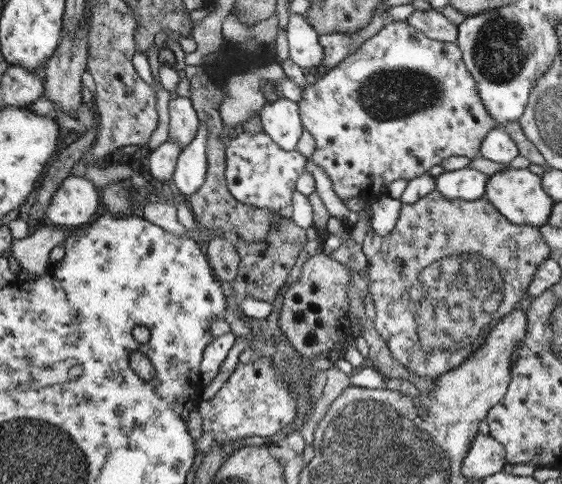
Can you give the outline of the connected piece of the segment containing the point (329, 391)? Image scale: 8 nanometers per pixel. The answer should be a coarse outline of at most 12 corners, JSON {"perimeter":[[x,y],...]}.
{"perimeter":[[336,365],[324,371],[322,395],[310,423],[298,431],[302,443],[316,447],[314,433],[330,405],[350,385]]}

